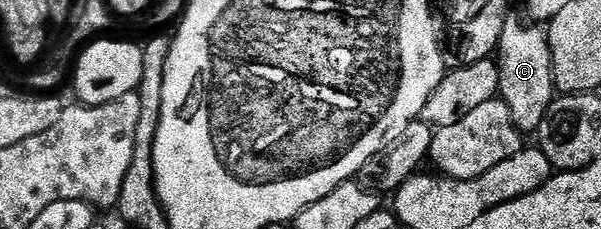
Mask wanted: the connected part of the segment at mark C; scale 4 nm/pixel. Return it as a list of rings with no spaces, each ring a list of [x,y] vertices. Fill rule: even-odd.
[[[525,17],[522,18],[509,18],[498,41],[498,93],[501,101],[506,103],[508,112],[512,112],[512,120],[518,130],[523,134],[532,134],[538,130],[540,120],[544,120],[548,108],[553,104],[556,91],[547,31],[541,25],[531,24]]]

